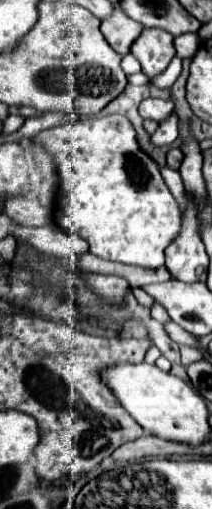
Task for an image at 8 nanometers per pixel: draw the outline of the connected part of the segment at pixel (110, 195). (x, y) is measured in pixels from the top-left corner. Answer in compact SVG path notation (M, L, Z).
M107 115L69 125L57 125L41 131L35 141L39 141L55 157L59 167L61 189L55 221L61 229L85 239L91 253L101 259L149 269L157 269L163 265L167 245L181 231L181 213L177 201L173 199L159 173L157 163L139 149L135 141L135 129L131 127L127 117Z

